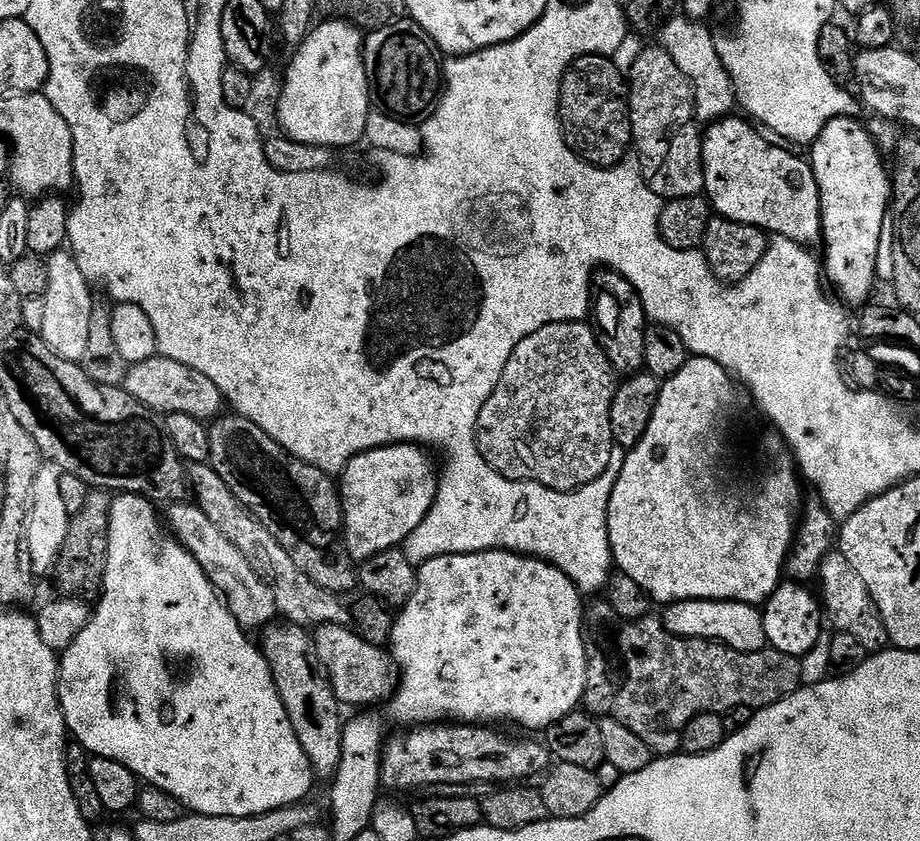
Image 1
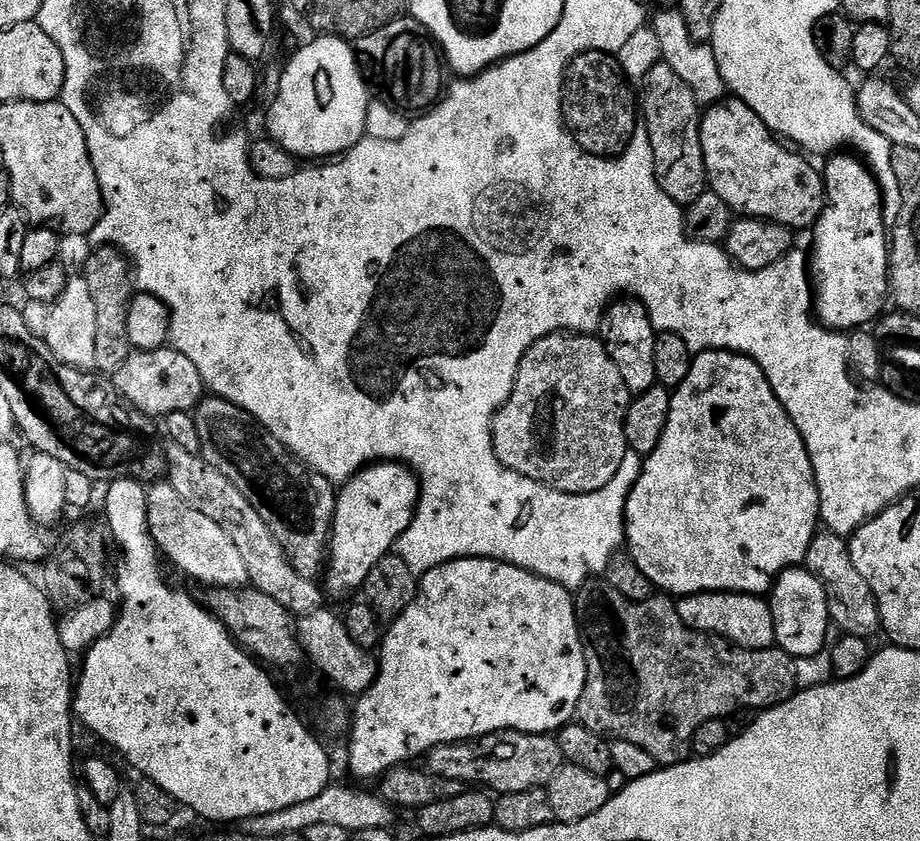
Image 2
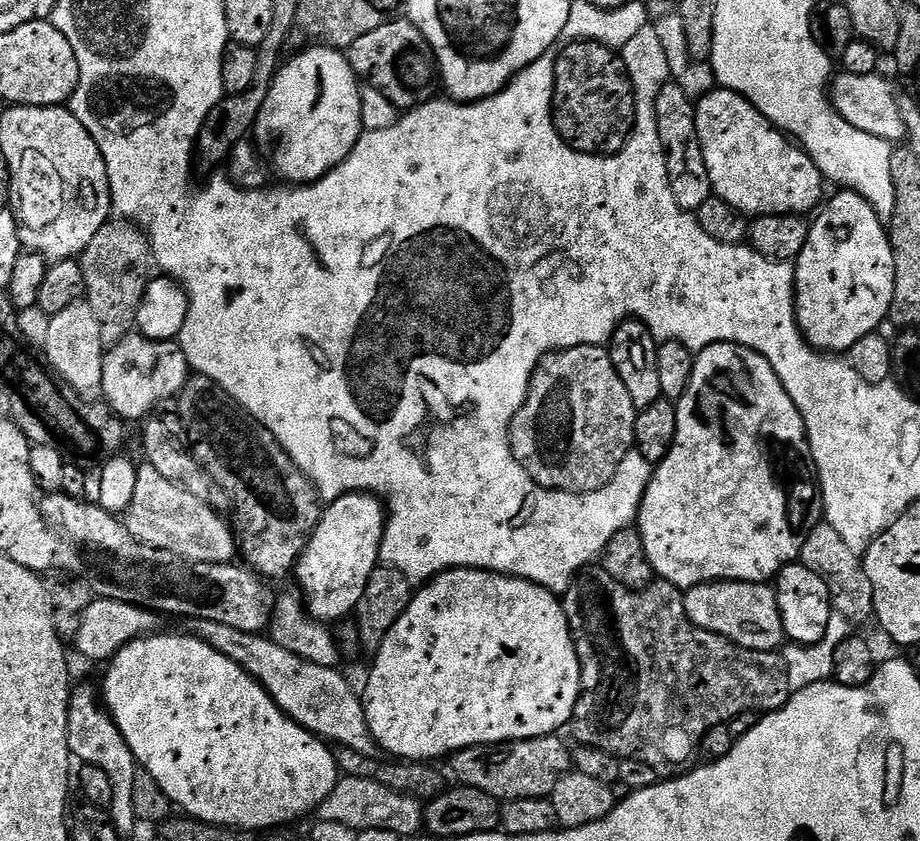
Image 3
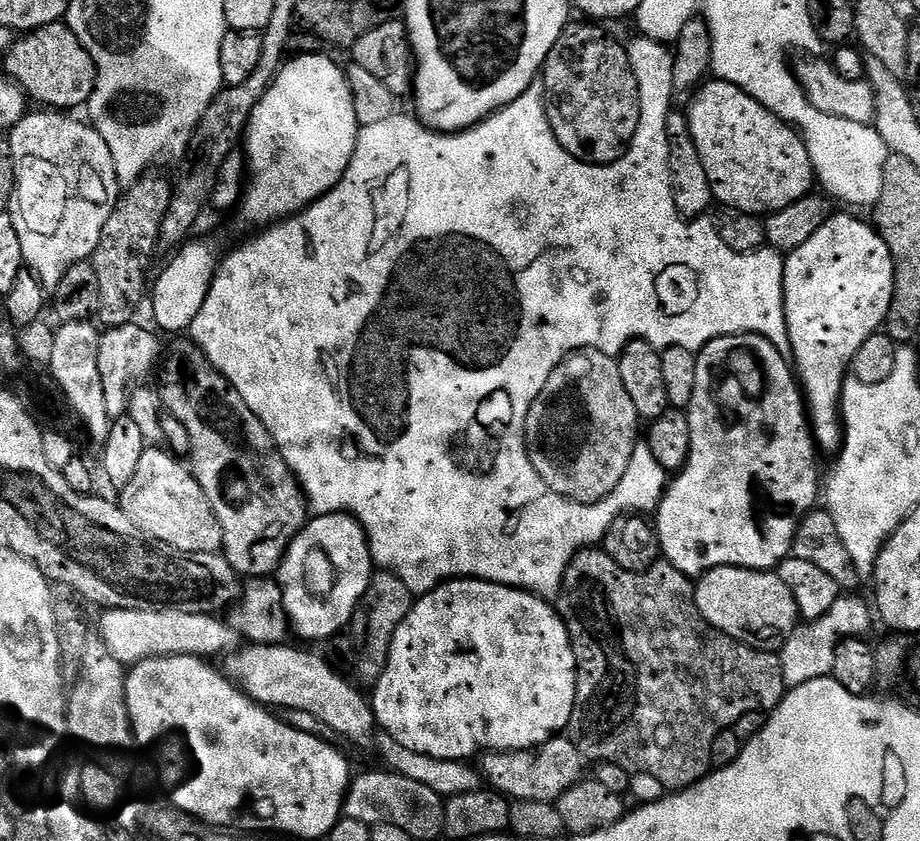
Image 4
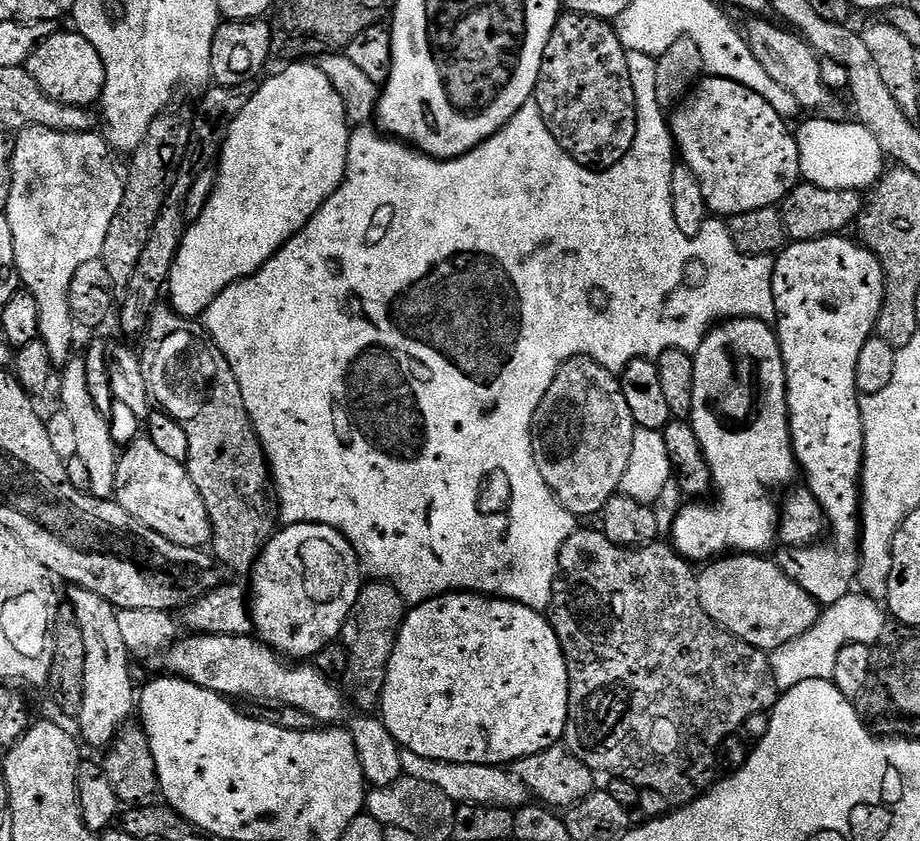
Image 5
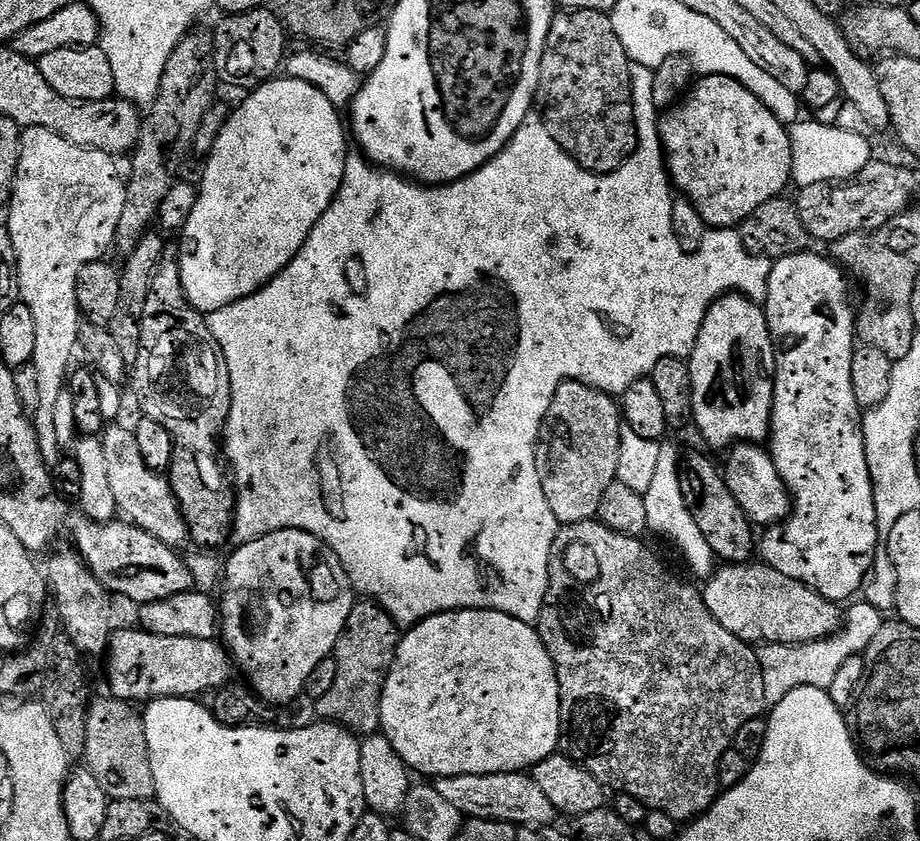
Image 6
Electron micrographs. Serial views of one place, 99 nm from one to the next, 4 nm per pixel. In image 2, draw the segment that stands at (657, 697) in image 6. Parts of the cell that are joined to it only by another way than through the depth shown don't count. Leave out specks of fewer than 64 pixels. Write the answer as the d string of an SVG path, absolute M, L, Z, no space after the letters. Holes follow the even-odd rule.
M589 582L580 587L574 596L576 611L580 622L580 635L584 642L584 661L586 662L586 686L582 690L582 698L576 707L576 716L579 723L596 732L600 737L615 740L625 740L646 750L657 765L671 766L689 759L692 750L692 739L694 730L702 726L702 722L711 720L722 720L730 718L736 712L745 710L767 710L775 708L777 704L784 704L796 695L798 687L796 685L795 670L796 660L786 654L778 647L771 648L743 648L737 644L731 644L723 636L713 636L706 632L696 632L682 618L678 618L676 600L668 594L654 594L648 600L627 600L618 590L614 590L607 582Z

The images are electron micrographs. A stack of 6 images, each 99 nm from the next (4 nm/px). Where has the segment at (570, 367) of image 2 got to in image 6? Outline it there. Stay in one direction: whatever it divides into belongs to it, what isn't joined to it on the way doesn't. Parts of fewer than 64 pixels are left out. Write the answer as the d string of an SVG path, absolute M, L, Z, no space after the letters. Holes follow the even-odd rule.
M566 380L558 386L550 402L550 410L546 410L546 418L540 428L540 438L536 441L538 478L542 494L546 494L546 502L557 525L581 524L597 519L602 494L606 494L606 490L610 490L610 486L617 483L621 429L621 409L607 392L600 392L589 384L580 384L577 380Z

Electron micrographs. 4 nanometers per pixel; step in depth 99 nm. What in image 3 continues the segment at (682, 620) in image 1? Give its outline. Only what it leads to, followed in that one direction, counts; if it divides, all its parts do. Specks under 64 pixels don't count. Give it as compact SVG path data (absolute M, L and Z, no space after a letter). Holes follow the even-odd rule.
M737 580L699 584L684 592L684 605L690 622L733 640L739 648L749 648L755 652L774 652L785 643L776 590L768 584L747 584Z

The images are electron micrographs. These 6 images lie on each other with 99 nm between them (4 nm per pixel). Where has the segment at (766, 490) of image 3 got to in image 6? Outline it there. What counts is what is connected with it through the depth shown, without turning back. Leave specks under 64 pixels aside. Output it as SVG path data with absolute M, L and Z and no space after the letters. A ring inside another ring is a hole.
M721 296L710 306L700 327L696 345L686 363L692 383L692 418L700 436L712 448L727 450L741 442L764 442L772 426L772 403L776 385L776 350L768 329L768 317L759 303L747 296Z

